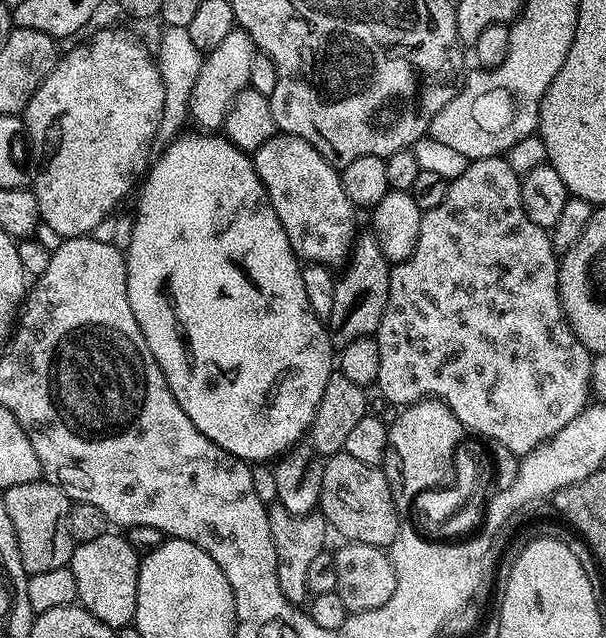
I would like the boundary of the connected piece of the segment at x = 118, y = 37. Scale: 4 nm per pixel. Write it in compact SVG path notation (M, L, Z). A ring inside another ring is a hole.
M105 27L101 31L101 35L91 36L89 43L79 44L77 51L71 52L69 59L62 58L59 65L54 67L53 74L48 75L44 83L39 85L35 98L29 102L27 108L27 139L31 144L32 154L34 151L37 154L38 161L41 162L41 168L35 171L35 190L39 201L39 209L43 212L43 221L53 227L55 233L62 237L88 236L93 227L99 225L101 221L112 216L118 210L117 202L133 186L133 190L138 186L139 180L146 174L151 163L153 138L159 129L159 121L163 117L164 88L161 74L157 68L156 58L135 36L125 35L125 31L121 27Z

